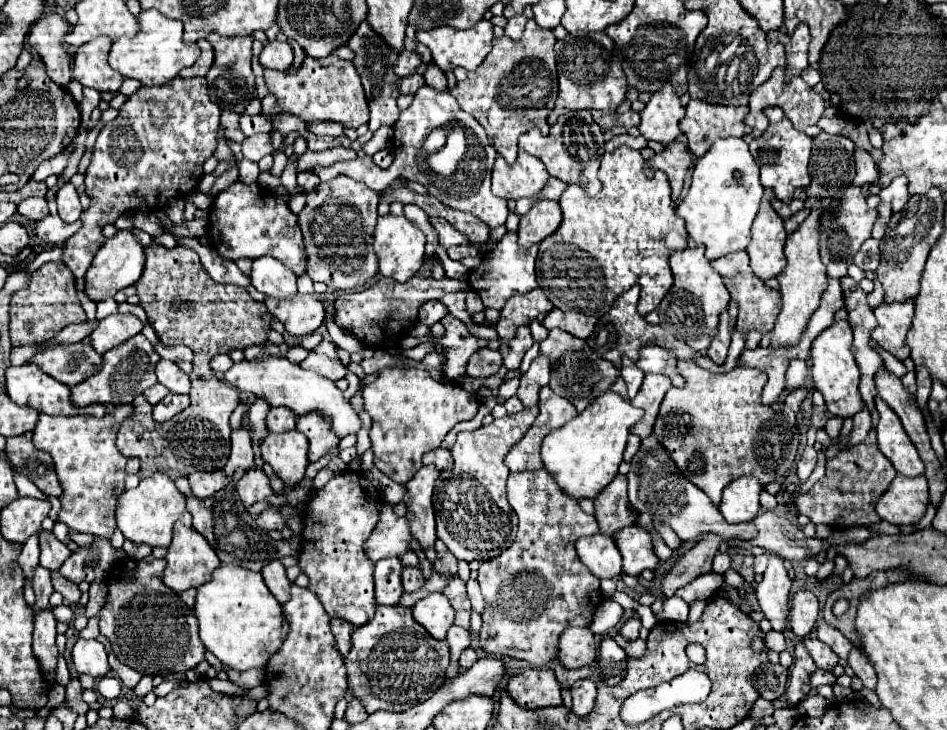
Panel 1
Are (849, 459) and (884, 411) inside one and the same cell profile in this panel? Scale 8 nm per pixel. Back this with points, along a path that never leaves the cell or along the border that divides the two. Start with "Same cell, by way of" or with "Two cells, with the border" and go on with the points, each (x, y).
Two cells, with the border (875, 429), (879, 450), (890, 460), (890, 463), (895, 467), (895, 470), (898, 473)

